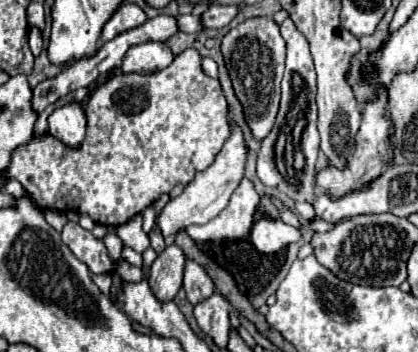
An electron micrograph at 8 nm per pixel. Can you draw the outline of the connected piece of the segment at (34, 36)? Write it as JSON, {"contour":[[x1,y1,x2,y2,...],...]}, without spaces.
{"contour":[[31,27,29,30,29,46,35,57,42,51,42,34,36,27]]}

